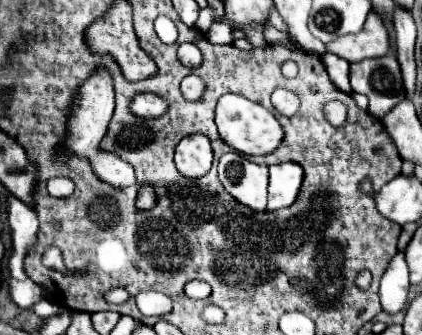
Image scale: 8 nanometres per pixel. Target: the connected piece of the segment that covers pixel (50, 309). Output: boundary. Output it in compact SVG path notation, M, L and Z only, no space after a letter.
M40 301L38 305L34 305L32 311L36 311L40 317L48 319L48 317L58 317L58 315L62 315L62 313L68 311L68 309L66 309L66 307L58 307L58 305L50 303L50 301Z

